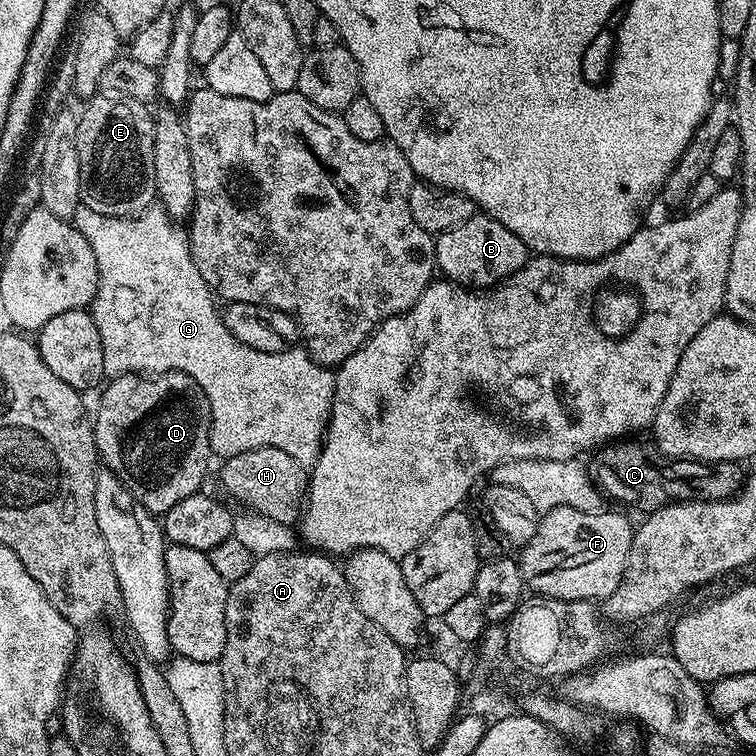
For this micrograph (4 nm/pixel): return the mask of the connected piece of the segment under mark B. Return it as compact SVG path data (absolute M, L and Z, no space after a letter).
M477 214L462 226L435 237L436 268L453 284L462 288L483 290L491 288L514 275L530 259L530 249L524 245L518 234L510 234L502 222L493 216Z

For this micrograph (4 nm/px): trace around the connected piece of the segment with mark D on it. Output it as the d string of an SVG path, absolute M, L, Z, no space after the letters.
M162 372L151 378L129 374L111 377L103 388L100 409L94 419L96 451L103 467L114 473L131 490L136 501L153 514L168 512L170 506L178 506L182 498L190 498L201 491L200 483L208 472L208 454L212 447L208 433L212 426L212 411L198 382L184 372Z

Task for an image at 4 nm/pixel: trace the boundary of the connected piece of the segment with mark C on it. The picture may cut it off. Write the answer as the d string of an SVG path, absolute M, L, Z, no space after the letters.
M635 439L612 442L601 447L591 457L590 475L592 483L605 497L617 500L620 504L629 504L632 508L641 508L647 514L663 508L666 504L681 500L728 500L740 491L740 485L746 479L741 465L735 460L685 460L673 459L662 463L662 457L655 447L643 448L635 444Z

